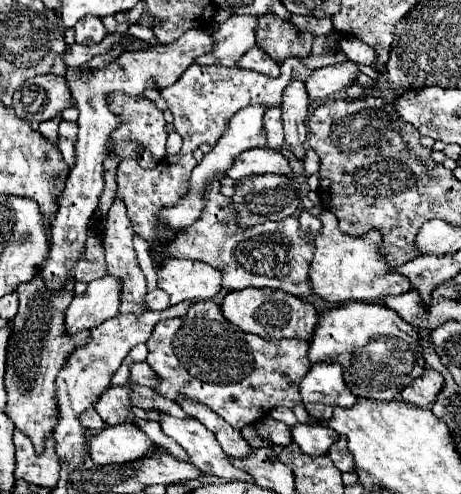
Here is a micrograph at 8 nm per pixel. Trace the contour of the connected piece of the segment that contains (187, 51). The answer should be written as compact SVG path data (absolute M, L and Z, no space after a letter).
M190 29L182 37L178 37L174 43L168 45L154 45L138 51L126 51L116 61L112 61L108 67L102 67L98 71L82 73L80 69L68 69L66 81L70 85L72 97L76 101L76 107L80 111L78 117L78 143L76 143L76 165L70 171L62 197L58 199L58 213L52 221L50 229L50 251L46 263L40 267L40 277L44 279L46 287L52 293L64 291L66 283L72 279L74 263L82 257L86 239L88 239L88 221L98 205L98 197L104 189L104 169L102 163L106 159L106 145L110 139L110 133L118 127L118 117L110 113L106 107L106 97L112 91L122 91L128 95L142 95L146 89L164 89L168 85L174 85L180 75L188 69L188 65L194 63L196 57L212 51L212 35L206 29Z

